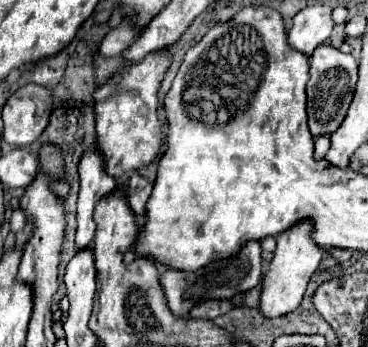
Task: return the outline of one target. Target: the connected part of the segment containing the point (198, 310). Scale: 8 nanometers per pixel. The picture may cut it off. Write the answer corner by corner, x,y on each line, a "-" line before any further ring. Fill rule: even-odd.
216,300
202,302
200,306
194,306
192,308
192,318
208,318
208,320
214,320
216,316
220,316
220,304

